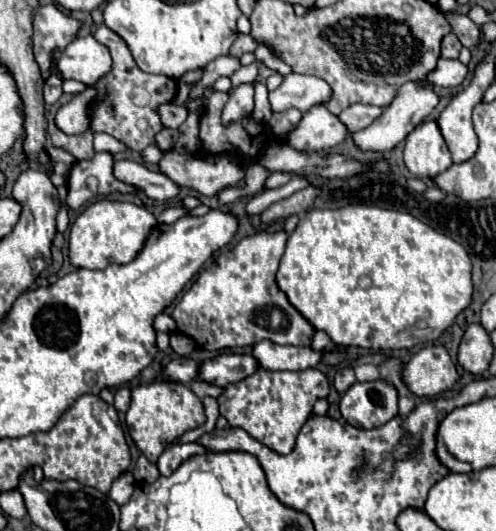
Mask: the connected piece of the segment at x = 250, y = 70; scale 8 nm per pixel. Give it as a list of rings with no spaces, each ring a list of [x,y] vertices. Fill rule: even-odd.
[[[258,60],[252,62],[250,66],[242,66],[242,68],[234,74],[234,78],[232,78],[232,90],[234,90],[238,84],[242,84],[242,82],[254,82],[256,76],[258,76],[258,68],[260,68],[260,62],[258,62]]]

